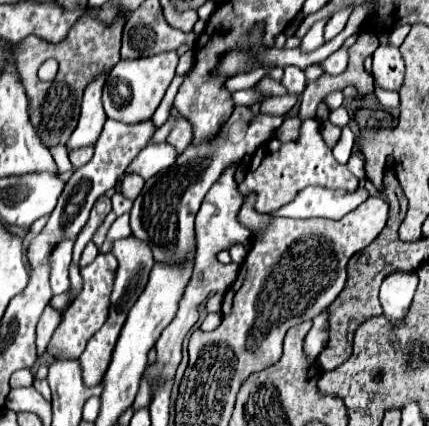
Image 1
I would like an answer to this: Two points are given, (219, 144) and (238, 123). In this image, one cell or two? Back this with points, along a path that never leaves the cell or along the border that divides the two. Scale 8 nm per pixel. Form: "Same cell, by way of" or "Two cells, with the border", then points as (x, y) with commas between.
Same cell, by way of (231, 136)

